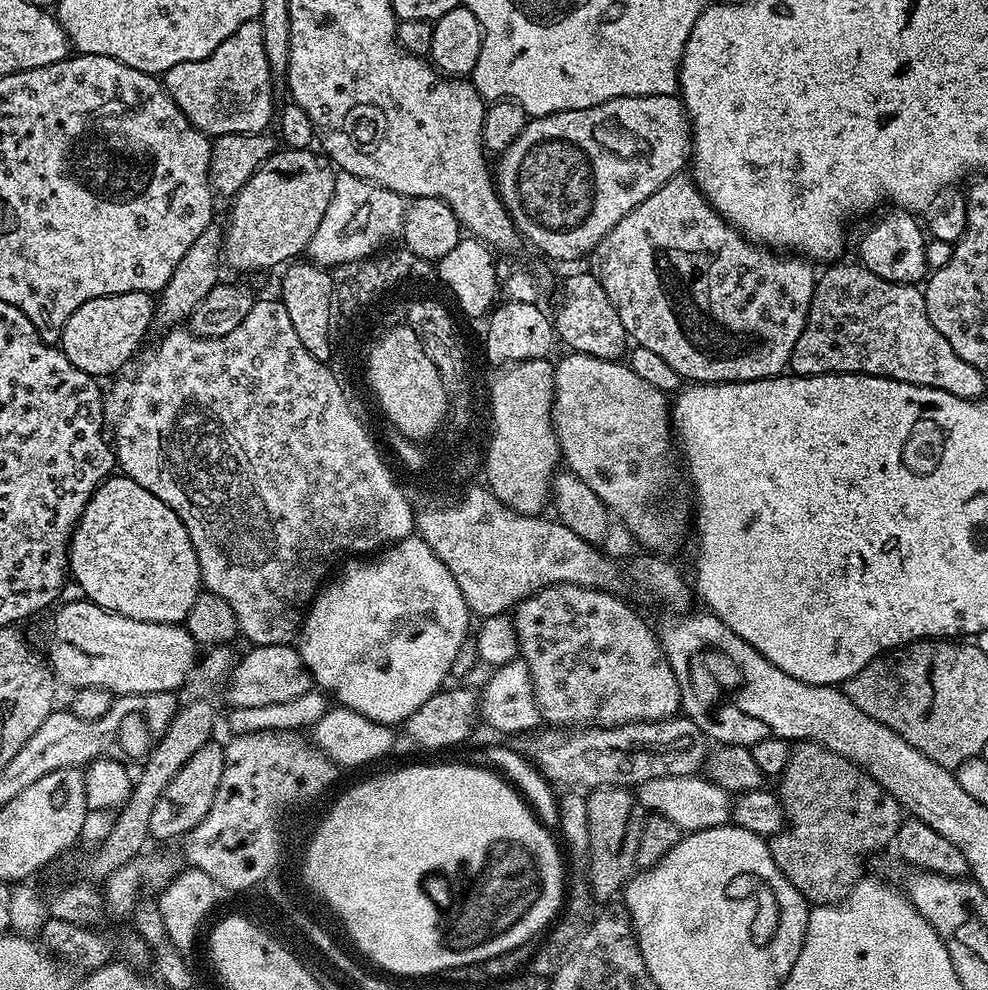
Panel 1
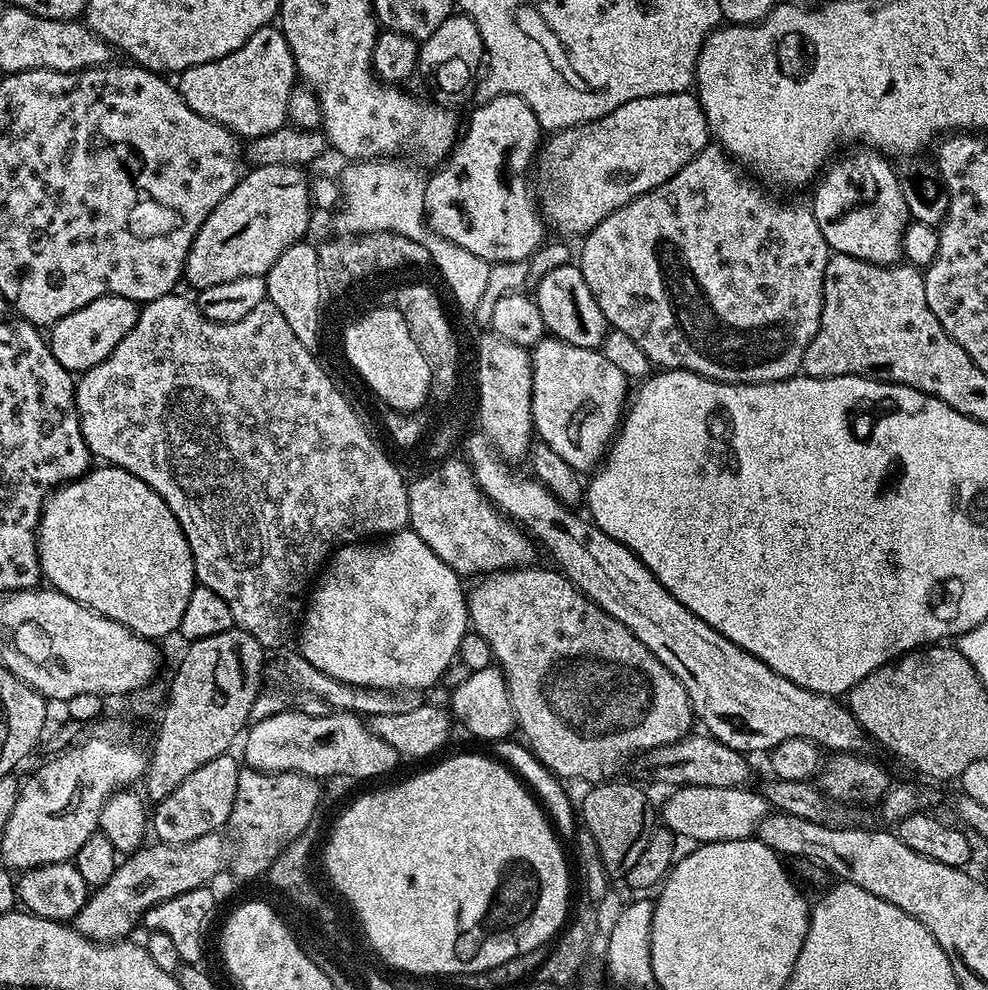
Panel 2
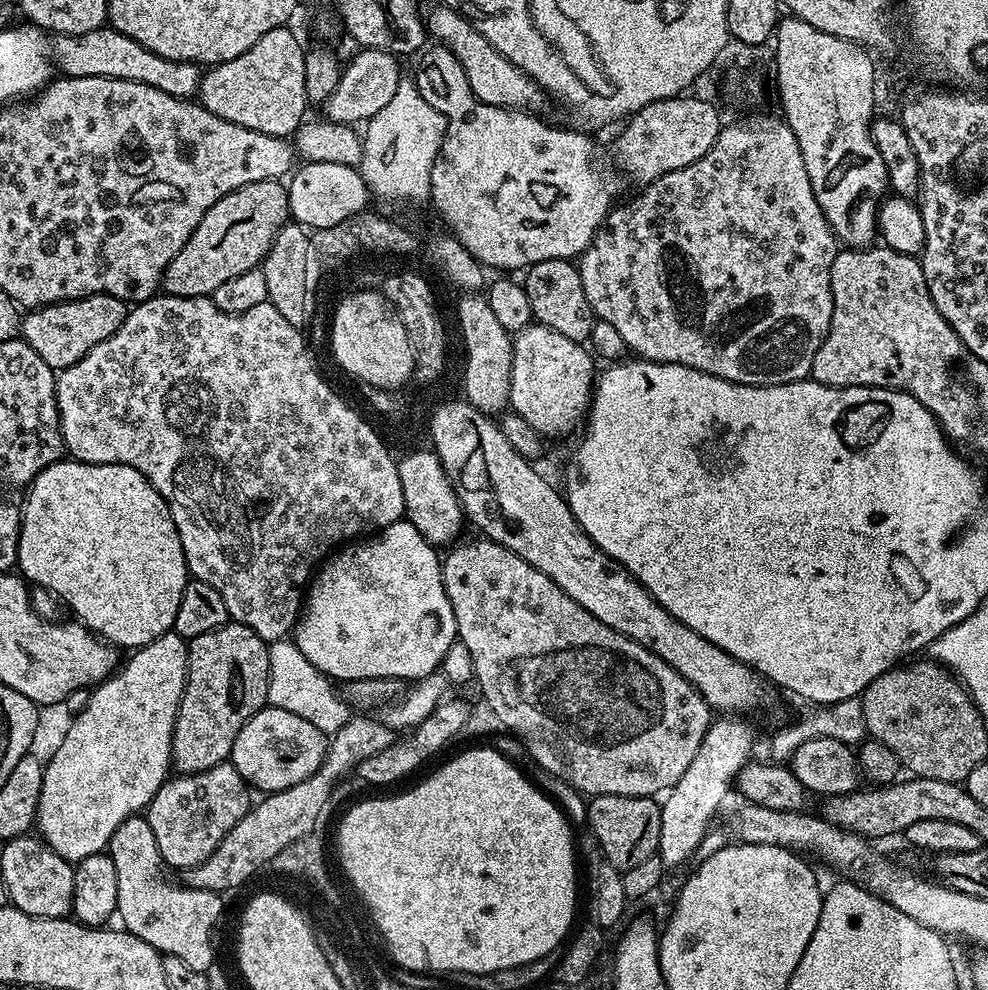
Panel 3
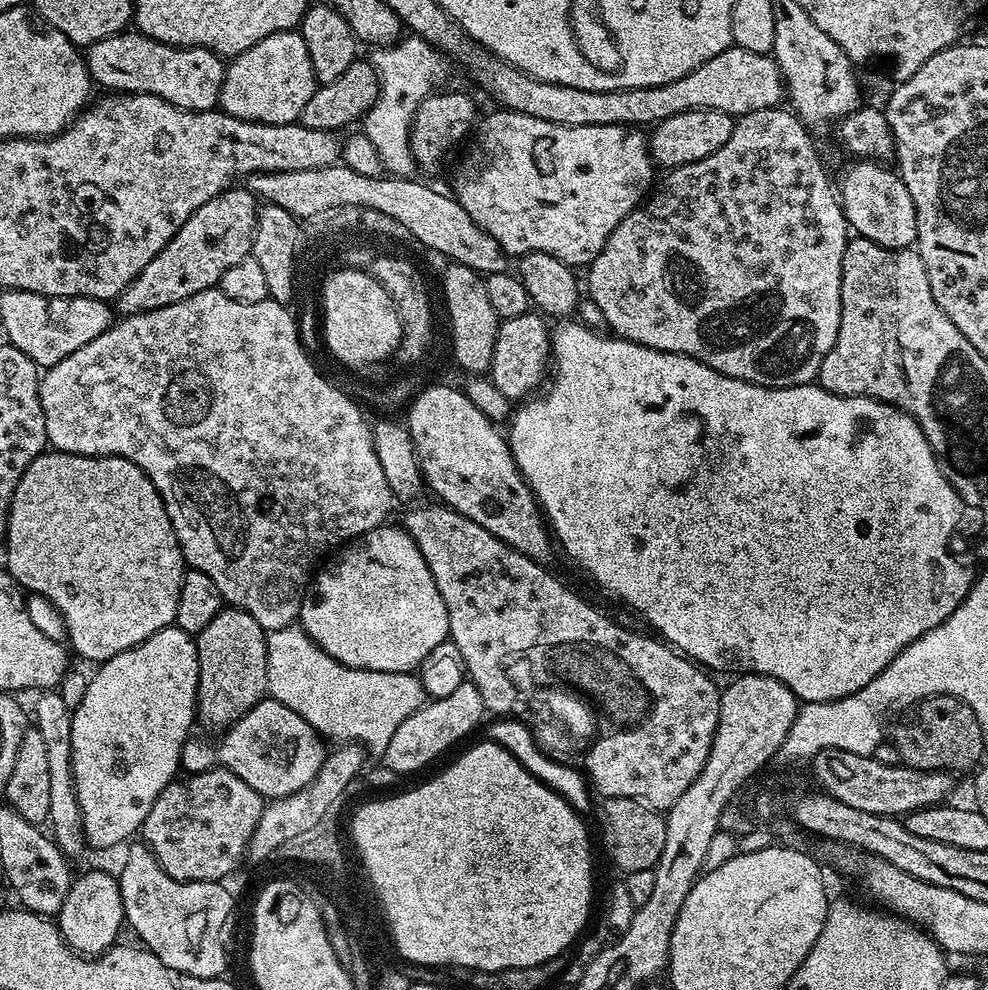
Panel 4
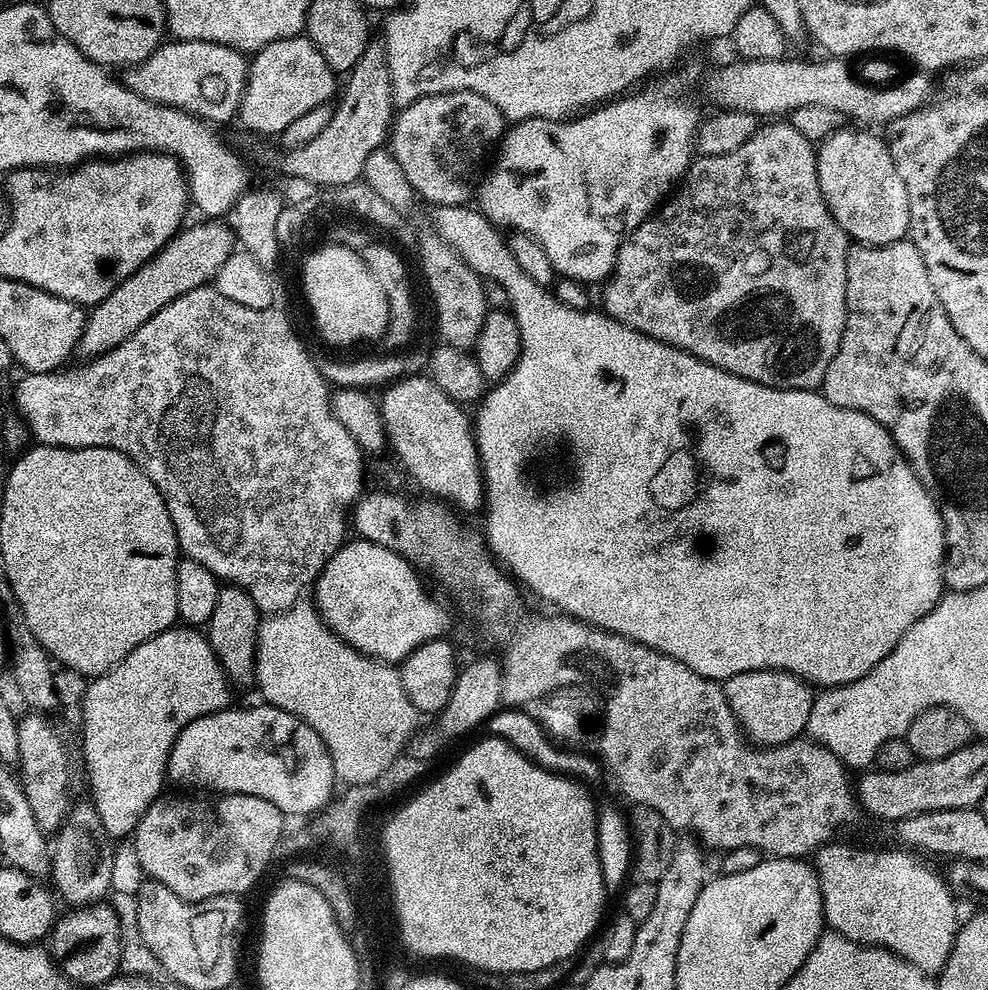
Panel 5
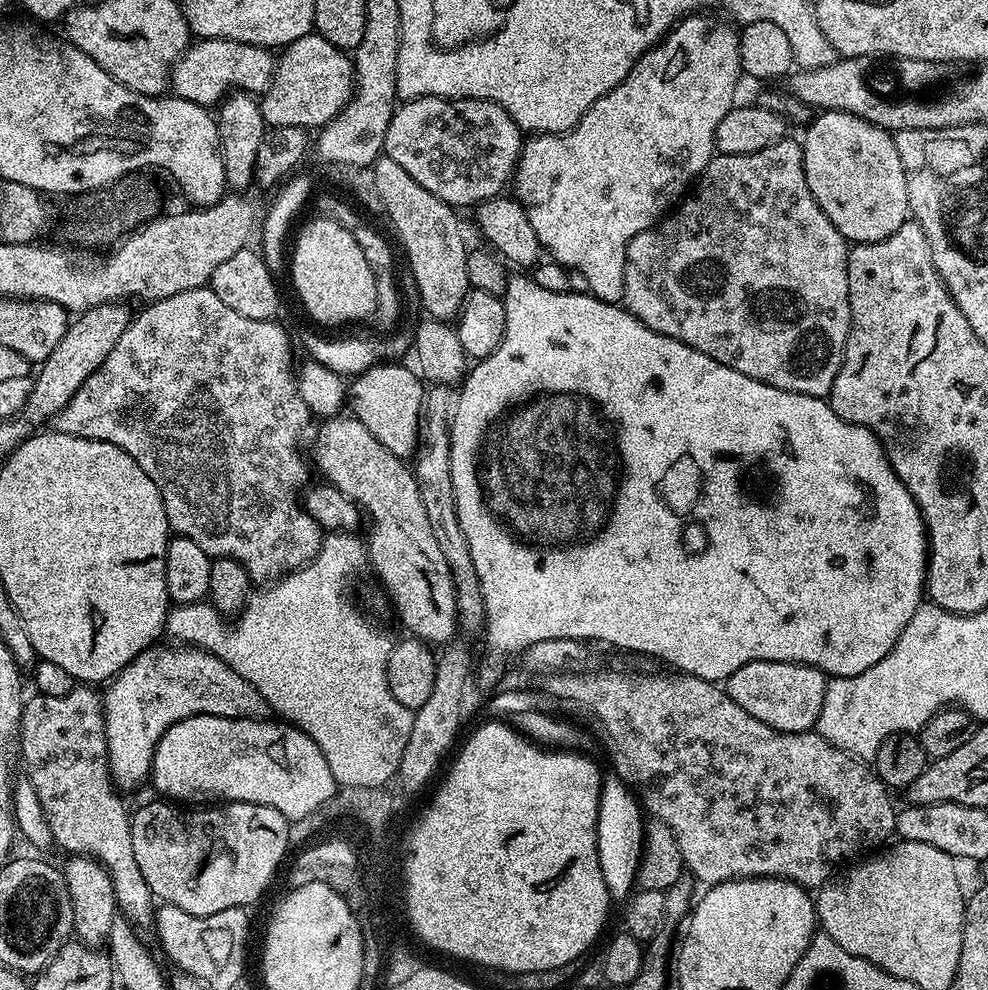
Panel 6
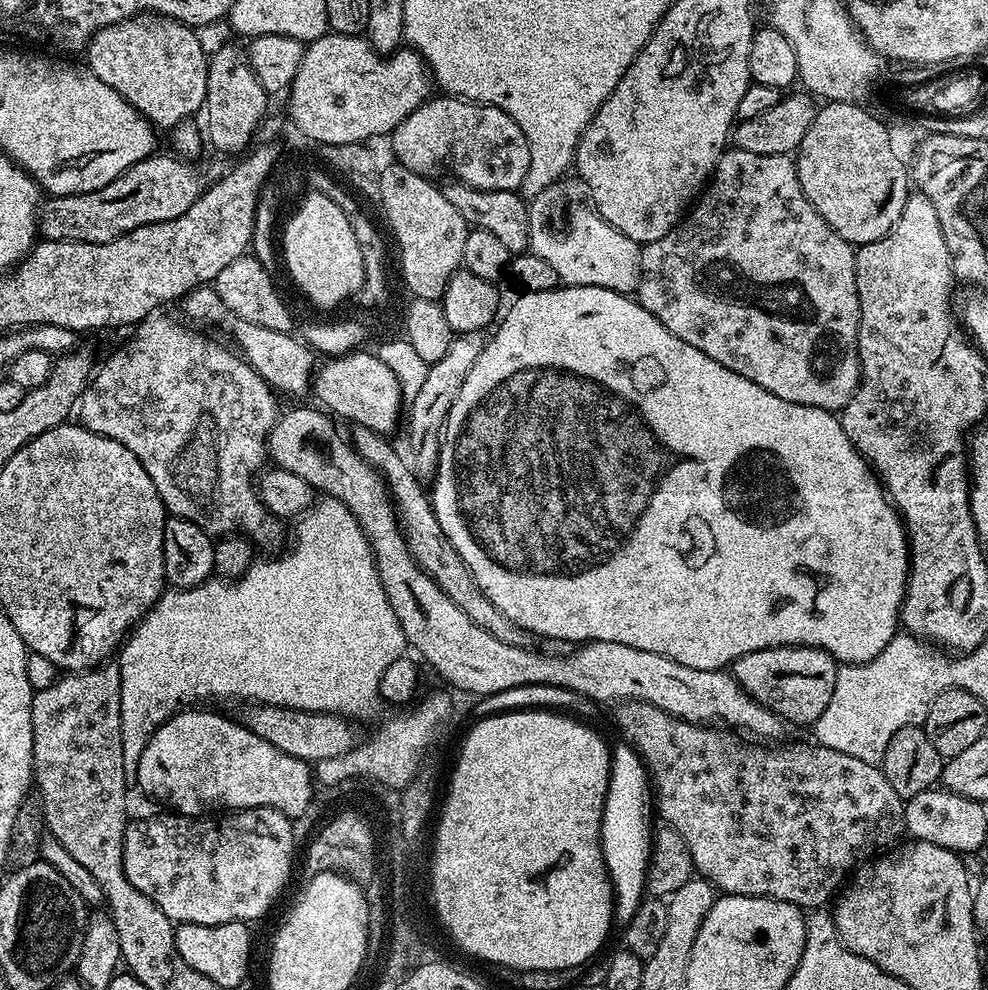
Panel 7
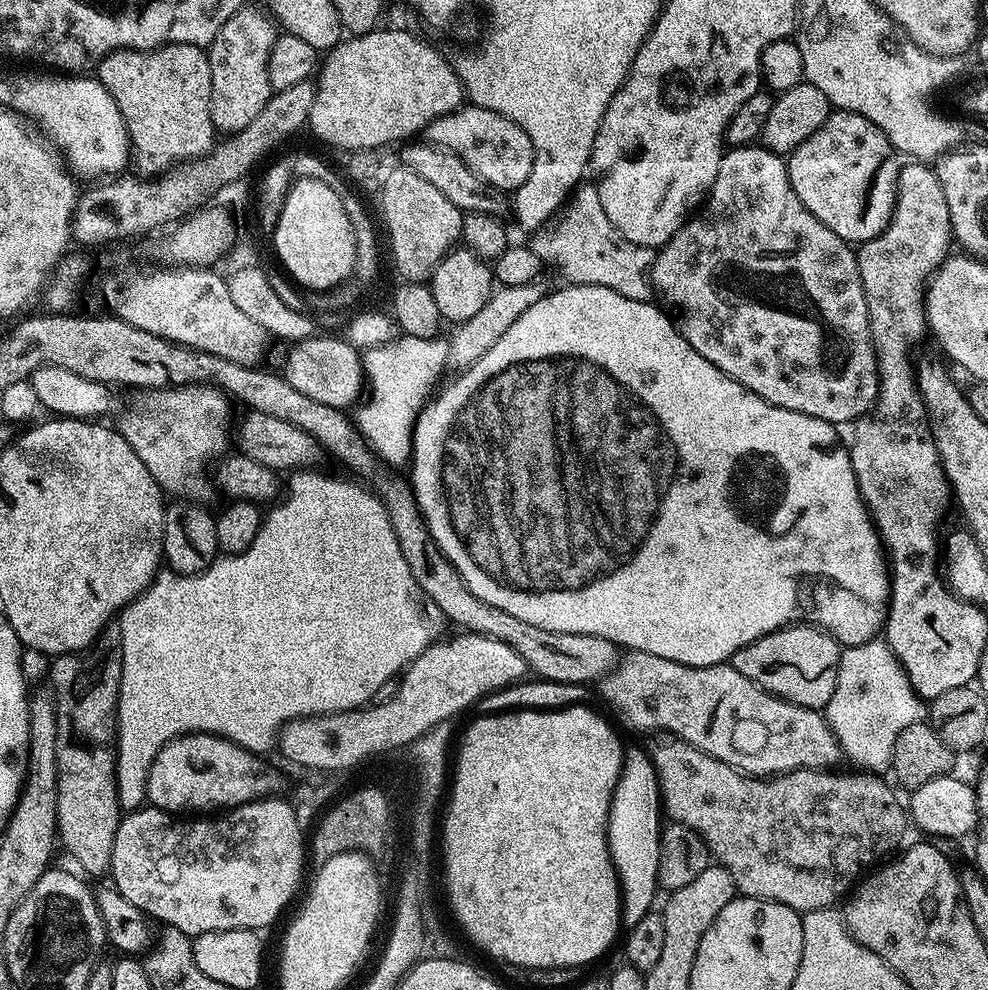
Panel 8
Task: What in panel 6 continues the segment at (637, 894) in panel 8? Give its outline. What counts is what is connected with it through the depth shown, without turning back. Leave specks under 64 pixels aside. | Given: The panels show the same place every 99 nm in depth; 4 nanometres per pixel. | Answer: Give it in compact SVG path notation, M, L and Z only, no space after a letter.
M607 773L601 781L598 820L599 866L609 897L625 901L635 887L636 874L643 852L644 814L628 785L615 773Z

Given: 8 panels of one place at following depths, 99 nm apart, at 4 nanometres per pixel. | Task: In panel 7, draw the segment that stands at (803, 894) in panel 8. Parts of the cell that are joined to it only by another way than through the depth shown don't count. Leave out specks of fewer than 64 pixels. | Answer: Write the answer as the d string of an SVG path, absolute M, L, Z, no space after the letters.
M624 702L617 708L620 709L616 712L616 724L624 735L621 737L635 748L637 755L644 761L644 767L647 768L655 811L657 813L660 811L660 816L664 819L661 821L667 827L682 834L682 842L686 842L686 846L690 849L693 869L721 893L729 896L769 896L775 900L795 904L801 910L816 910L824 906L828 899L829 903L837 895L838 889L849 879L850 873L857 865L897 847L905 835L905 797L899 796L894 786L886 782L883 771L877 765L862 762L862 758L850 758L850 754L841 754L838 750L830 750L826 746L812 742L788 744L785 748L776 748L780 746L769 746L764 742L749 742L732 730L721 730L716 726L691 724L679 720L676 716L658 710L658 706L653 704Z

